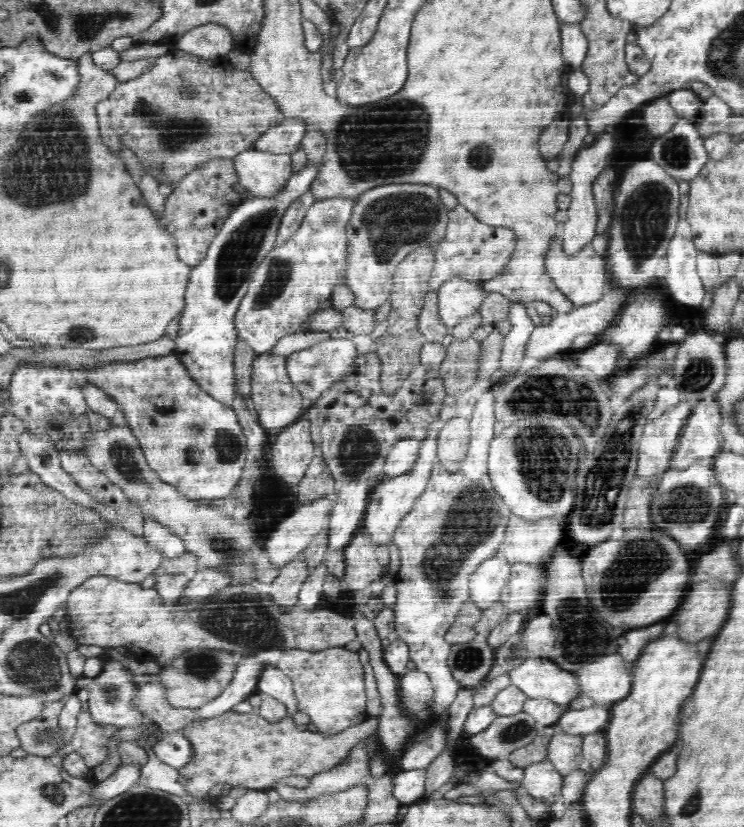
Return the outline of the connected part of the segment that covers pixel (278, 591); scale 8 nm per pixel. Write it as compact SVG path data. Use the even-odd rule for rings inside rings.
M306 550L300 552L292 562L280 568L276 580L272 581L270 596L276 600L276 604L284 604L284 608L298 606L298 592L310 573L305 556Z

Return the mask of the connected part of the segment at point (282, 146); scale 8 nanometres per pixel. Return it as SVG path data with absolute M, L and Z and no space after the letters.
M285 119L257 140L254 149L291 155L301 148L305 134L306 125L302 119Z

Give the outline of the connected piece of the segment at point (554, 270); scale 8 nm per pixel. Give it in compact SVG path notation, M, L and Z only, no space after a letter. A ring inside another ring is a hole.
M553 237L552 242L548 244L548 252L545 254L545 268L550 278L554 281L554 284L560 289L560 292L563 292L576 307L598 302L607 290L606 258L605 256L598 256L591 244L584 244L584 248L581 248L578 252L574 252L572 255L568 255L566 252L563 252L562 240L558 242Z

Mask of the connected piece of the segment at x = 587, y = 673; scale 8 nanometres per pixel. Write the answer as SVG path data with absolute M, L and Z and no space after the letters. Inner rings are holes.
M618 654L602 656L578 670L575 676L582 692L596 705L612 704L628 696L632 686L632 670L624 666Z

